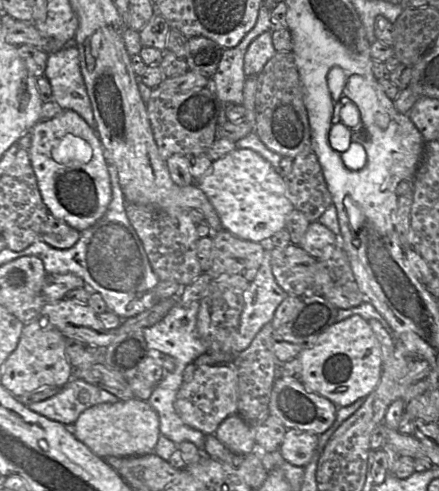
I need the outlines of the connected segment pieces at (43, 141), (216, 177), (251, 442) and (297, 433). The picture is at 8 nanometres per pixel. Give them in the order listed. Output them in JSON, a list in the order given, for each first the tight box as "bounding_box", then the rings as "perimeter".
[{"bounding_box":[30,110,112,232],"perimeter":[[[73,110],[42,119],[31,132],[30,160],[49,212],[80,232],[91,227],[105,214],[112,199],[108,164],[97,133]]]},{"bounding_box":[196,148,295,243],"perimeter":[[[236,148],[214,161],[210,170],[197,180],[196,184],[203,190],[214,207],[223,229],[243,240],[268,243],[275,233],[285,229],[286,218],[295,209],[288,196],[286,179],[266,159],[252,149]]]},{"bounding_box":[214,414,257,455],"perimeter":[[[238,414],[223,420],[214,435],[225,447],[237,455],[245,455],[257,449],[252,426]]]},{"bounding_box":[279,429,319,467],"perimeter":[[[288,429],[279,447],[285,460],[295,466],[305,467],[318,446],[319,435],[299,429]]]}]

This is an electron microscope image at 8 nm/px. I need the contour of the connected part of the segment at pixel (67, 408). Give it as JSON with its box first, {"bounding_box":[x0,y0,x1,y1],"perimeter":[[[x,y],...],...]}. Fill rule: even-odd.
{"bounding_box":[27,377,119,426],"perimeter":[[[73,377],[56,395],[27,406],[50,420],[73,426],[86,409],[98,404],[116,403],[119,400],[114,394]]]}

